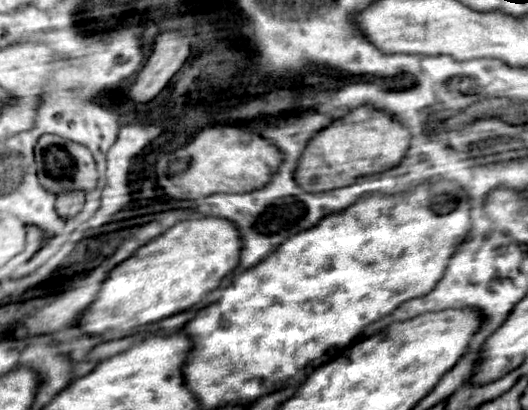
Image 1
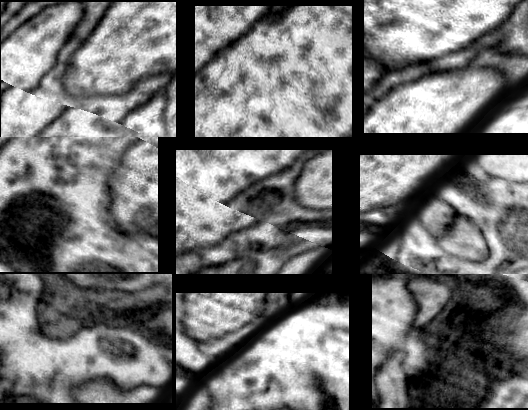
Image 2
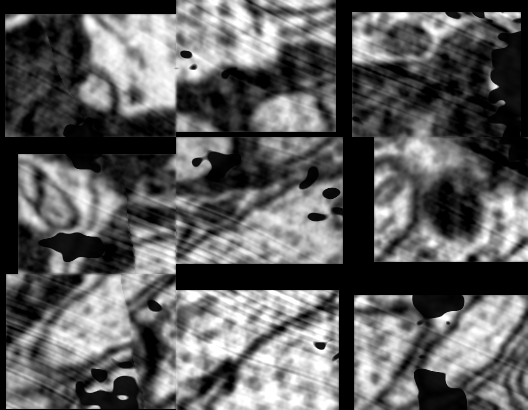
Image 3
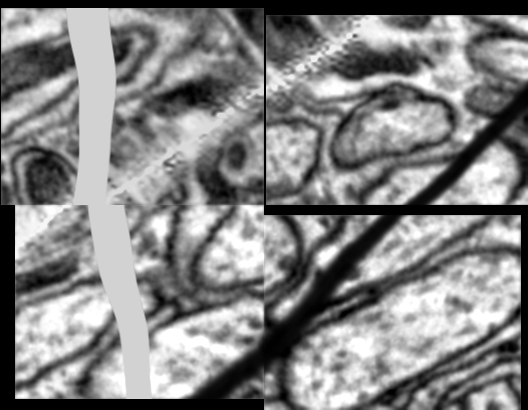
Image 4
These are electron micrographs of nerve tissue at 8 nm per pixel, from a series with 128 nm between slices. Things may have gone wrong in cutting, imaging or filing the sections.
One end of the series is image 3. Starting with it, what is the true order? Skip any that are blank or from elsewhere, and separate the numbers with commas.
3, 2, 1, 4

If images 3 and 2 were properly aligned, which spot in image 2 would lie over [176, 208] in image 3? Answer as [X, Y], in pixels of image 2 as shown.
[324, 200]

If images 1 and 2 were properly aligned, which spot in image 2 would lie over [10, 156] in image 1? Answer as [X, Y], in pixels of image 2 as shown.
[507, 238]

